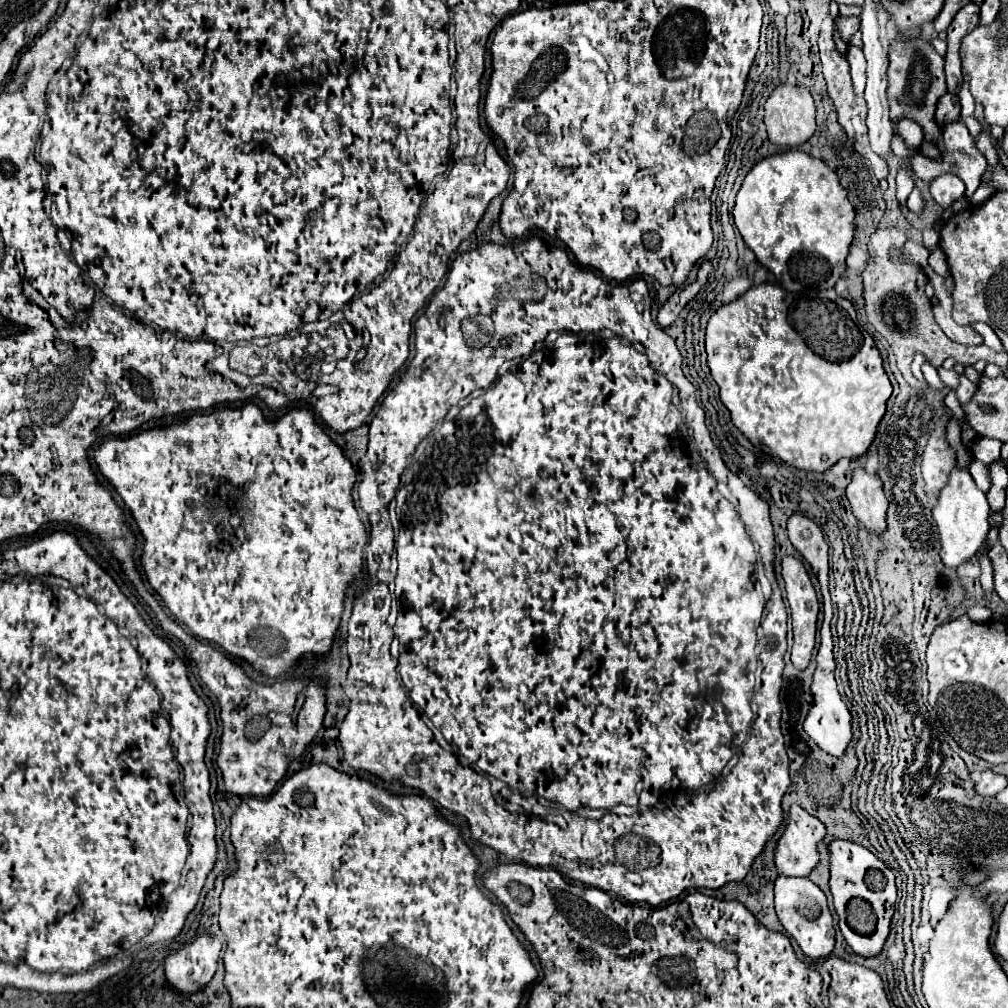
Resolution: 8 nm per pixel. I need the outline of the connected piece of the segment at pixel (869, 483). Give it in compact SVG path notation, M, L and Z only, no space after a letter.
M857 468L851 484L847 486L847 500L859 524L869 530L869 534L883 534L887 530L887 498L881 488L881 480L875 474L867 474L863 468Z

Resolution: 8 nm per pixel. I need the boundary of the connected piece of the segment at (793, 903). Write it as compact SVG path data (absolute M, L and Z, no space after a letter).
M779 874L779 878L775 880L775 910L789 936L795 938L807 958L827 958L833 952L835 930L827 906L827 896L809 878L785 878L783 874Z

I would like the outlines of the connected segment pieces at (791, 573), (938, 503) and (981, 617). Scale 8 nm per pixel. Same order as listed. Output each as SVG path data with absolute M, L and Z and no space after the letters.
M793 556L783 558L783 580L787 590L787 600L791 606L791 626L793 626L793 648L791 648L791 662L797 670L805 670L809 666L813 648L815 648L815 632L817 632L817 616L819 616L819 600L815 594L815 588L811 584L811 578L805 570L805 566L795 560Z
M955 466L949 474L949 482L939 492L933 508L933 518L941 536L941 560L949 568L959 568L967 558L973 558L987 532L989 532L989 504L985 494L977 488L967 468Z
M971 606L967 610L967 616L973 620L973 622L989 622L993 618L993 612L989 608L983 608L983 606Z

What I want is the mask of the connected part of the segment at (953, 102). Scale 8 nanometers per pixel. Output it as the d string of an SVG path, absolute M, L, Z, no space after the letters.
M943 94L937 102L937 110L935 110L935 122L939 128L943 128L949 122L957 122L961 116L961 104L959 104L959 96L957 94Z

